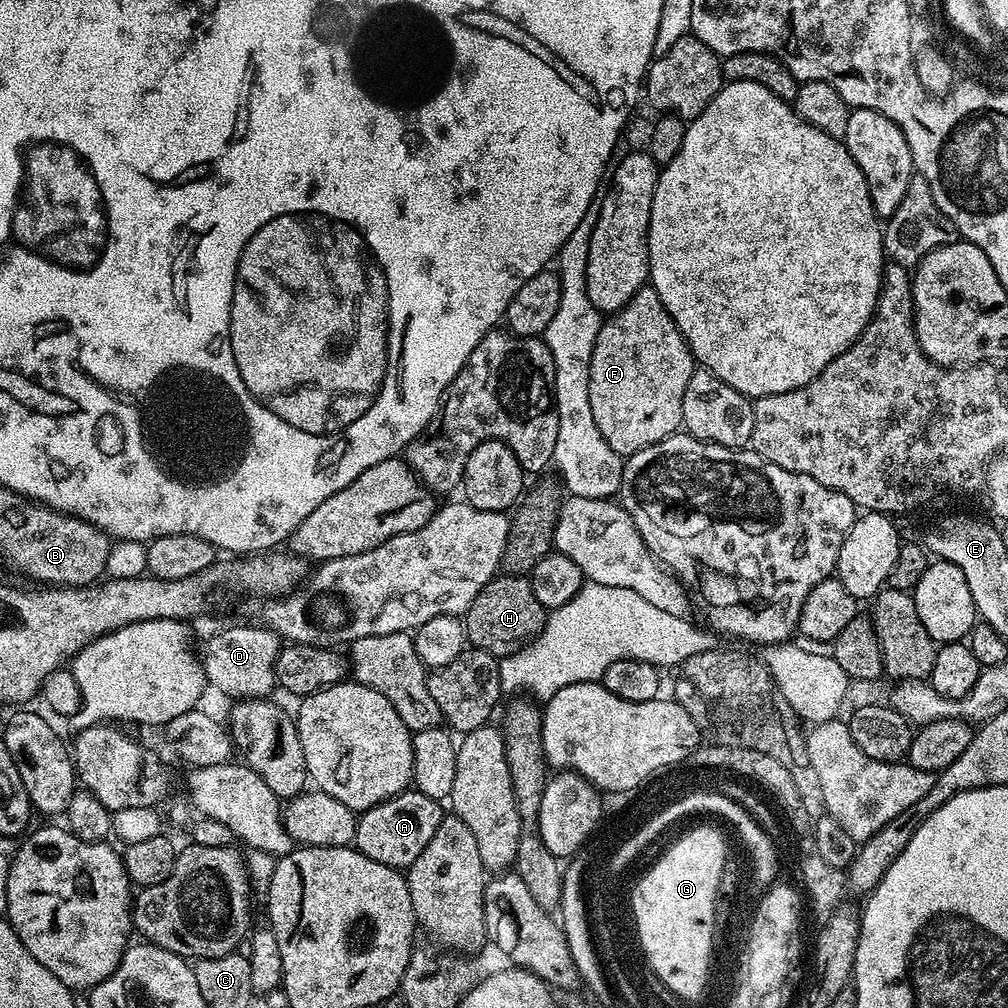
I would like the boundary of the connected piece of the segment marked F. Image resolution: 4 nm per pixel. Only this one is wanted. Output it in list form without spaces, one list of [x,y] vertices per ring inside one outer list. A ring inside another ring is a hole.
[[[650,286],[640,288],[638,294],[634,294],[634,298],[626,302],[626,306],[611,313],[600,325],[600,333],[594,342],[594,354],[590,358],[590,410],[594,413],[594,426],[602,430],[602,438],[610,442],[610,450],[614,450],[622,458],[627,458],[638,450],[646,450],[646,446],[654,446],[654,442],[664,440],[677,431],[682,424],[682,394],[686,394],[686,382],[690,382],[690,374],[695,372],[697,367],[696,361],[692,358],[692,351],[688,349],[688,344],[678,330],[674,318],[670,318],[666,306],[662,306],[662,298],[658,298],[658,294]]]

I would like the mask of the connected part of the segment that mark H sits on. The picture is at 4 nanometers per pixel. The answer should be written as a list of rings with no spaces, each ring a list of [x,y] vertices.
[[[497,574],[474,598],[463,617],[466,640],[471,647],[481,648],[491,656],[503,658],[530,643],[544,628],[546,609],[534,598],[531,579],[527,575]]]

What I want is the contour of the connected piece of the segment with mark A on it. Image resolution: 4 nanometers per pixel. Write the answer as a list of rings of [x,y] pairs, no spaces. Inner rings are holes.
[[[415,790],[400,792],[394,798],[359,813],[354,847],[366,854],[366,858],[374,858],[374,862],[406,870],[416,861],[418,854],[426,850],[430,838],[434,838],[444,820],[446,812],[440,808],[443,808],[441,801],[426,798],[426,794]]]

